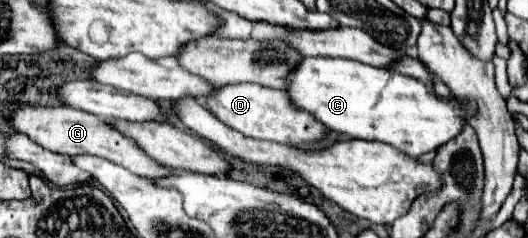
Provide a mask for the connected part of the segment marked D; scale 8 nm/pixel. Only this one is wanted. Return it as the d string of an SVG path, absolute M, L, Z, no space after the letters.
M244 82L244 84L220 86L212 94L204 96L202 100L204 100L206 108L214 116L218 116L218 120L222 120L226 126L230 126L250 138L300 146L302 142L320 140L326 132L326 128L322 128L322 124L318 124L318 120L314 120L312 116L306 116L306 112L298 112L298 108L294 108L290 104L290 100L286 100L284 90L274 90L274 88L260 86L260 84Z

